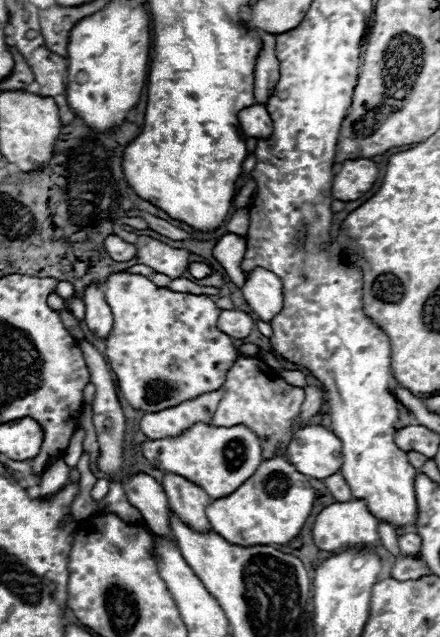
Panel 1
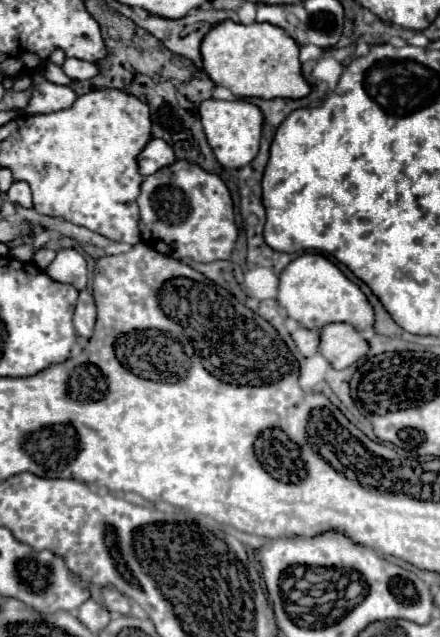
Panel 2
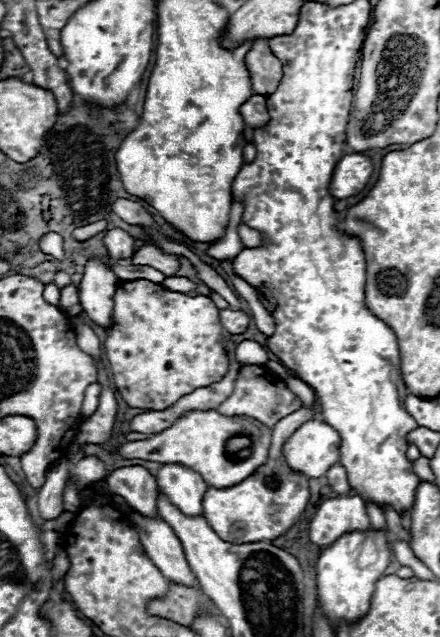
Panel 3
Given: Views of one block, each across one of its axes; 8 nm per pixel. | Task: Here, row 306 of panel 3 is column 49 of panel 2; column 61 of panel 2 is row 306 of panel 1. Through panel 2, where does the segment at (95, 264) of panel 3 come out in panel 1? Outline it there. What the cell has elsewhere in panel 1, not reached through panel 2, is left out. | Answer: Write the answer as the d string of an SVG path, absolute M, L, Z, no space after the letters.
M90 284L86 286L84 290L84 296L82 296L84 304L86 304L86 324L88 328L100 336L100 338L106 338L112 330L112 312L110 312L110 306L104 298L104 292L100 288L100 284Z

